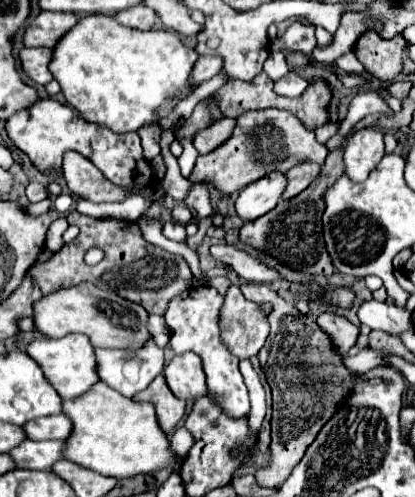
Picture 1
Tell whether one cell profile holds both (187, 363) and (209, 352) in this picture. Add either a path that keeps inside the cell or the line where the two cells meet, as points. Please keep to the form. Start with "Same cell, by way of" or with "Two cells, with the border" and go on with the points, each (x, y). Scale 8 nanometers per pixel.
Two cells, with the border (176, 354), (193, 352), (199, 355), (199, 357), (201, 357), (204, 372), (206, 375), (206, 382), (209, 388), (208, 396)

